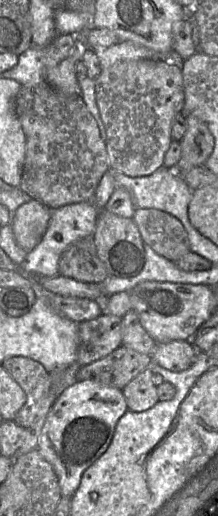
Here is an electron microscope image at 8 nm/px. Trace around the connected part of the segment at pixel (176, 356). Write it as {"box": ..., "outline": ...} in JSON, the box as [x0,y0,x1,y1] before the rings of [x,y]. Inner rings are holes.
{"box":[152,340,199,372],"outline":[[[174,340],[158,344],[152,354],[152,360],[160,367],[180,372],[190,367],[199,352],[191,340]]]}

